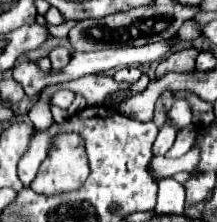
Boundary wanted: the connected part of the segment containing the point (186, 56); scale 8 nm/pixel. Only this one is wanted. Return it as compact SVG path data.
M178 49L178 51L170 53L170 55L162 61L162 65L158 65L156 77L162 77L162 75L166 75L166 73L170 73L170 71L182 71L182 73L194 71L194 65L192 65L192 59L194 59L194 57L196 57L196 51L194 51L194 49Z

